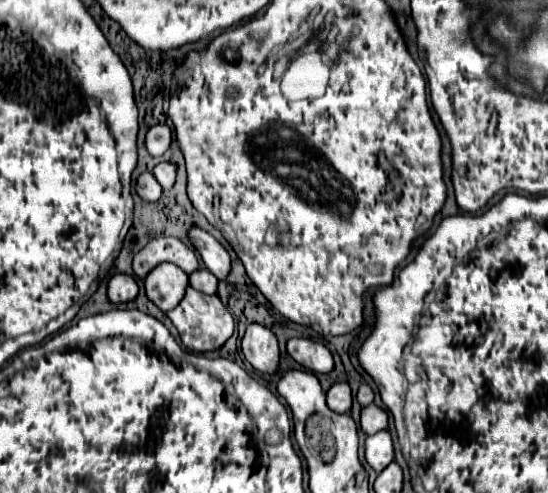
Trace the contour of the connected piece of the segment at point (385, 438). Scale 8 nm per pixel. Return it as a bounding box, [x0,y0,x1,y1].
[366,429,394,473]

